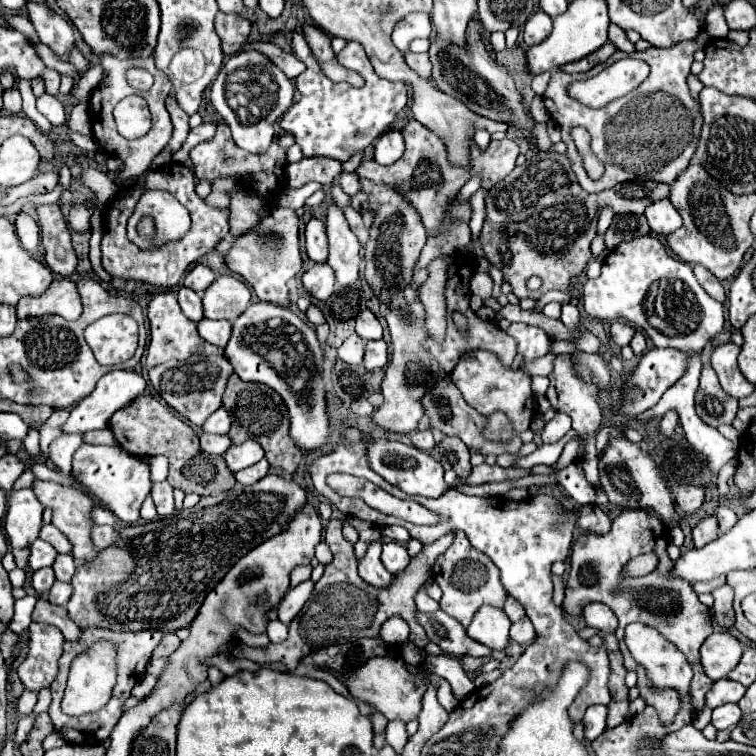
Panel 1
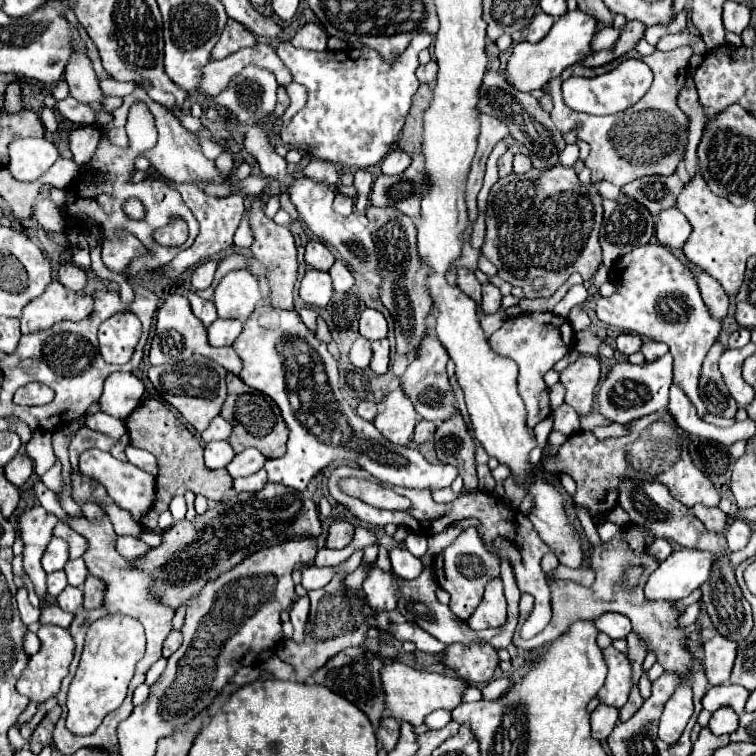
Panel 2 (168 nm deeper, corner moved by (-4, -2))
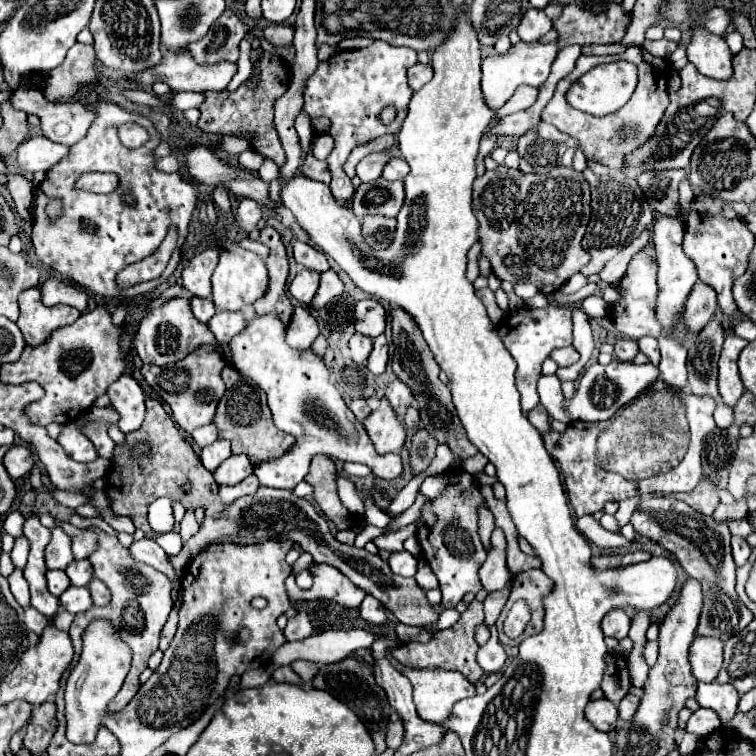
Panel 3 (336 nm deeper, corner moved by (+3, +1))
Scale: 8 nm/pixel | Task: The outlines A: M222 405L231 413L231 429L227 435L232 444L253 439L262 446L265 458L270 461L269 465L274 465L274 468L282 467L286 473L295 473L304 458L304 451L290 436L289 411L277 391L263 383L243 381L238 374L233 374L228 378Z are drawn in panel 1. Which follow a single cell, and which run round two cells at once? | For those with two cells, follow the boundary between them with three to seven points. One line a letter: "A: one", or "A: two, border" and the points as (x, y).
A: one

